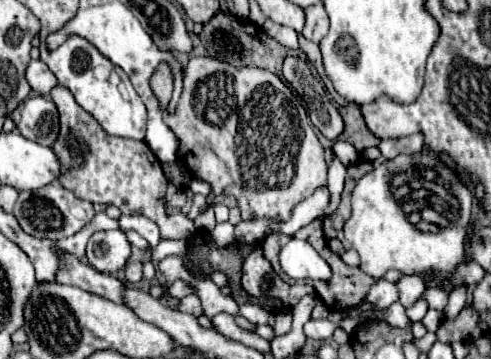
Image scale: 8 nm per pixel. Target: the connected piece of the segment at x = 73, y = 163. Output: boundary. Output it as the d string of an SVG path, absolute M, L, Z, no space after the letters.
M54 87L50 97L60 111L60 135L52 149L62 161L58 181L66 189L94 205L116 205L126 215L146 215L158 223L160 233L166 239L182 239L194 233L192 221L172 221L172 217L166 215L162 199L168 181L162 173L160 161L144 141L108 135L100 123L76 103L74 95L66 87Z

